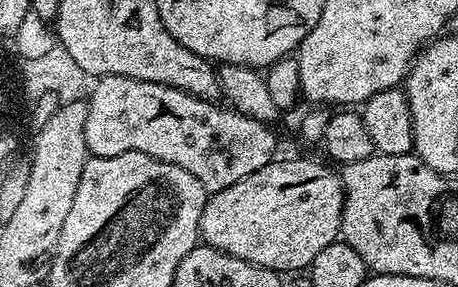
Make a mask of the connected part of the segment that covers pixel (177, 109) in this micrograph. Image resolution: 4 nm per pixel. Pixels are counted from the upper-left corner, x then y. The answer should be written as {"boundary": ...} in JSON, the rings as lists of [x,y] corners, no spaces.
{"boundary":[[[106,74],[96,79],[87,101],[85,143],[92,157],[119,156],[119,152],[132,150],[143,152],[167,164],[179,164],[179,168],[187,168],[187,172],[198,178],[209,194],[231,188],[231,184],[239,184],[239,180],[259,172],[259,168],[274,161],[276,155],[273,153],[277,150],[277,138],[266,123],[251,120],[232,108],[217,102],[205,102],[202,98],[163,84]]]}

